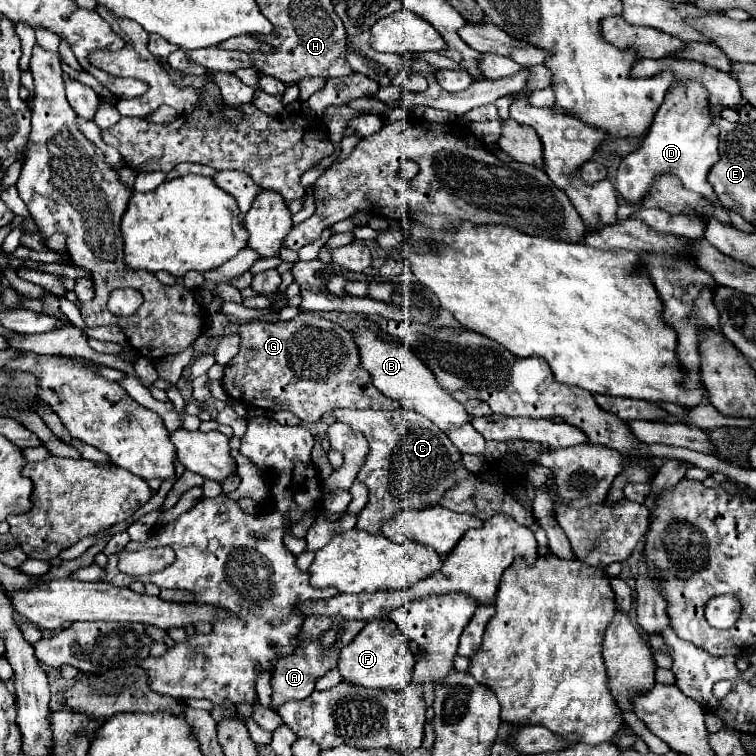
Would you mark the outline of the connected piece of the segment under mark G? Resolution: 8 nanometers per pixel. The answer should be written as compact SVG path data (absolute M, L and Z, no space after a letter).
M299 313L291 321L249 321L239 327L241 347L239 353L225 365L225 375L221 379L225 393L245 405L277 413L291 411L303 423L319 421L333 407L353 407L353 409L399 409L399 401L385 397L373 383L369 373L363 369L359 359L359 347L353 335L341 325L327 321L313 313Z

